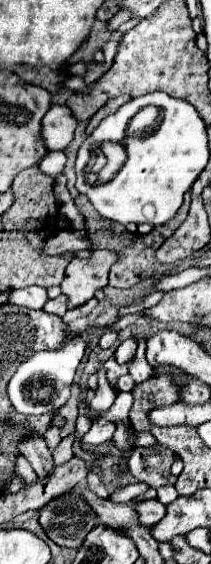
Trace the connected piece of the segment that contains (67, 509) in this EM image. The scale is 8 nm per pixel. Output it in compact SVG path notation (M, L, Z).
M66 492L40 510L38 522L58 546L80 548L86 534L96 526L96 514L78 492Z

